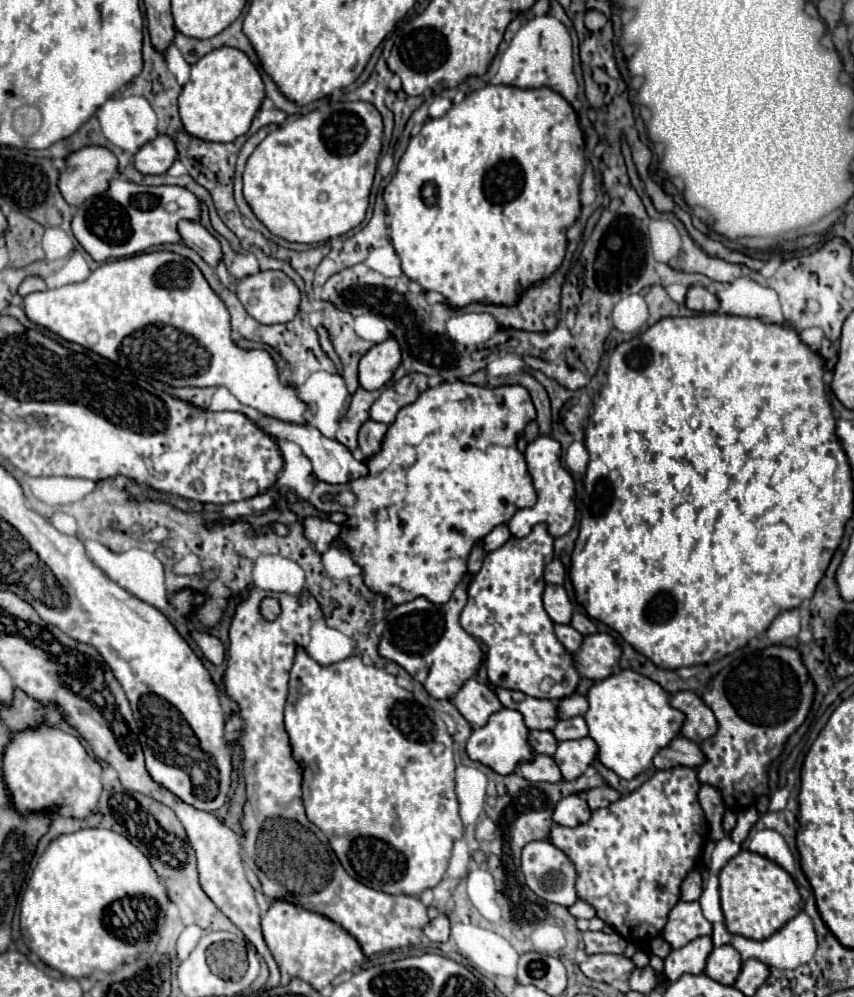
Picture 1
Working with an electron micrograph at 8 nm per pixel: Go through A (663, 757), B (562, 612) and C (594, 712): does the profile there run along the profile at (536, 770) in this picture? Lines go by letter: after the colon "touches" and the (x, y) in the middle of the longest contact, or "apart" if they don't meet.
A: apart
B: apart
C: apart

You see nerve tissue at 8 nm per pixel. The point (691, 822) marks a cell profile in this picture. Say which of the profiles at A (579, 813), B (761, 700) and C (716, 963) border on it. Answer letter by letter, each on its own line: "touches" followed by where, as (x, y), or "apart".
A: touches (577, 824)
B: touches (698, 777)
C: apart

